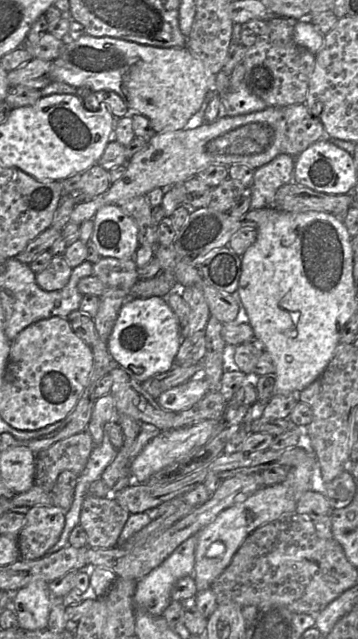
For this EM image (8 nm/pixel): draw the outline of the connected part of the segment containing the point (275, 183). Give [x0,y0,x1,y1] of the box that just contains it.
[251,153,295,209]

